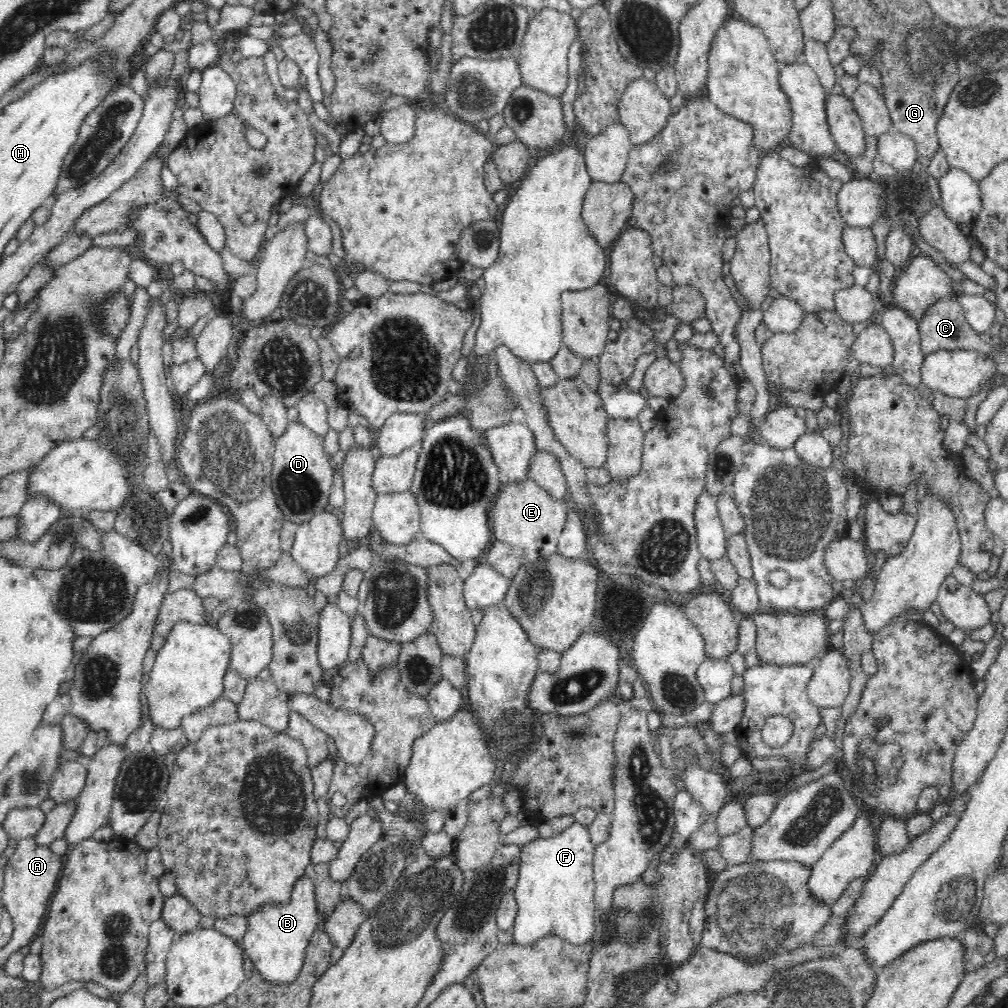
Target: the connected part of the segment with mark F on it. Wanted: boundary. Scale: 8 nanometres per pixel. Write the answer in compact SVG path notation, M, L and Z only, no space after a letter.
M576 821L552 838L536 838L520 846L514 888L517 911L510 930L518 944L530 945L548 935L560 936L577 945L593 941L598 925L594 851L587 827Z

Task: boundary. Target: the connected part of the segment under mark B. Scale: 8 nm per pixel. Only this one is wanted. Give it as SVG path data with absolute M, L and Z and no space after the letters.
M306 874L300 875L293 882L291 895L285 903L266 901L247 914L242 950L264 979L272 983L289 983L296 978L303 963L306 945L316 928L322 926L315 894L312 879Z

